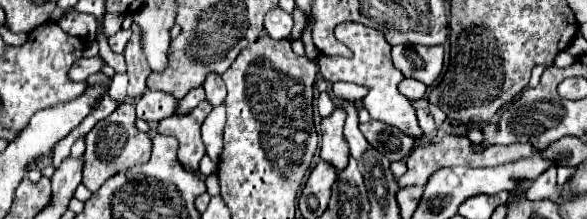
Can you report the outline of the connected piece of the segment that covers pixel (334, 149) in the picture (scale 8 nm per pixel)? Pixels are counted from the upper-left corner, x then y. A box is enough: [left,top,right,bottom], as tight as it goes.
[320,109,350,171]

